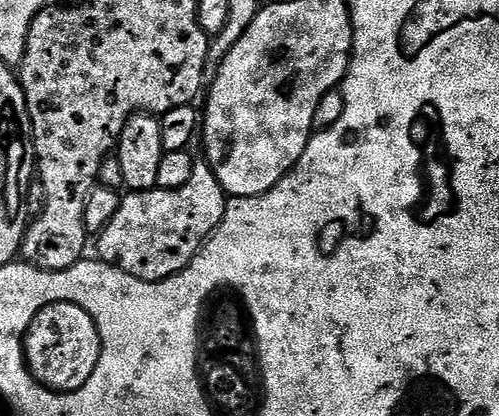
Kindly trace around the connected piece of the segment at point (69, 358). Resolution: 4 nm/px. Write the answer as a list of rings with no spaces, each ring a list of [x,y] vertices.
[[[67,298],[57,301],[45,301],[44,306],[37,306],[37,310],[32,311],[32,316],[24,322],[20,329],[21,355],[19,356],[19,366],[30,375],[38,384],[46,389],[57,393],[73,393],[78,391],[94,375],[94,367],[98,367],[98,359],[102,355],[102,335],[98,335],[98,327],[94,323],[94,318],[90,311],[84,307],[78,307],[78,303],[68,301]]]

